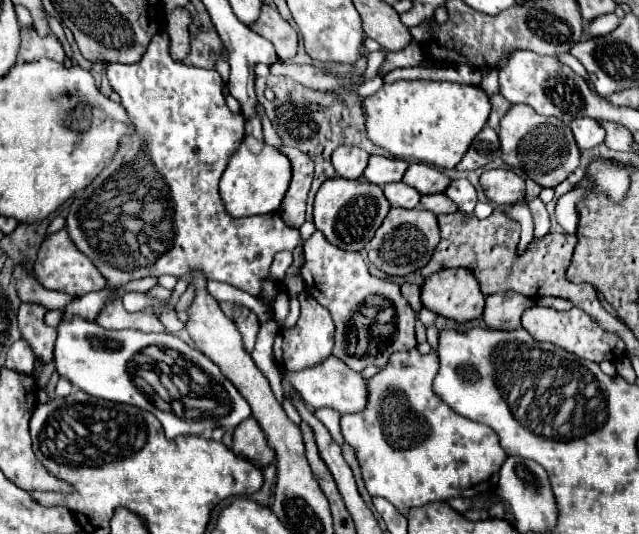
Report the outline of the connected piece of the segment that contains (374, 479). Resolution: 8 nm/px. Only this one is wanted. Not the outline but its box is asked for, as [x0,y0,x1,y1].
[342,349,506,511]

